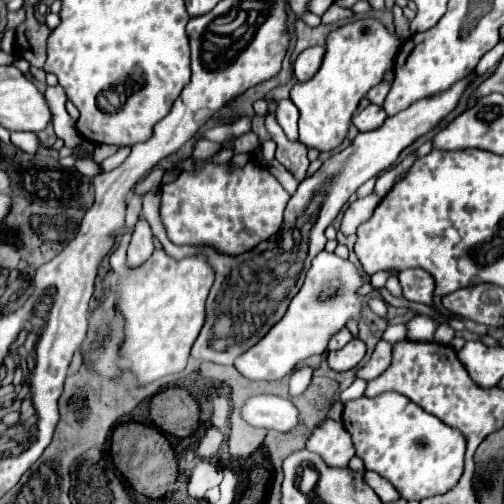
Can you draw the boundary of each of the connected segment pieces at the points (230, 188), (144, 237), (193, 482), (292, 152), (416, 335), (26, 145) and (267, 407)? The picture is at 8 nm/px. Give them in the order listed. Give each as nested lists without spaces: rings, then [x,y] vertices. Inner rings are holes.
[[[248,162],[242,170],[230,170],[228,164],[224,166],[206,164],[200,172],[194,172],[194,174],[182,172],[176,182],[162,186],[162,202],[166,204],[160,208],[160,214],[164,218],[168,238],[174,244],[212,246],[222,254],[236,256],[236,254],[248,252],[250,248],[254,248],[262,240],[268,240],[280,230],[282,214],[284,214],[288,200],[290,200],[290,194],[280,186],[280,182],[274,176],[270,176],[266,168],[254,166],[252,162]]]
[[[142,216],[136,222],[134,234],[132,234],[132,240],[130,240],[130,246],[128,246],[128,262],[132,266],[142,264],[152,254],[152,250],[154,250],[154,246],[152,246],[152,230],[150,230],[148,220]]]
[[[202,460],[190,474],[188,492],[192,498],[204,498],[204,494],[222,482],[222,468]]]
[[[270,112],[266,116],[266,130],[270,134],[270,138],[276,142],[276,160],[280,164],[286,166],[286,170],[292,172],[292,176],[302,182],[308,174],[308,166],[310,166],[310,160],[306,156],[308,148],[304,148],[304,144],[300,142],[292,142],[286,138],[284,130],[280,128],[280,124],[276,122],[276,116],[274,112]]]
[[[416,316],[408,324],[408,340],[414,342],[431,342],[438,323],[430,316]]]
[[[12,132],[12,144],[22,148],[28,154],[36,154],[38,148],[42,146],[40,138],[36,134],[32,134],[32,132]]]
[[[270,394],[252,396],[242,408],[242,416],[248,424],[256,428],[268,428],[278,432],[290,432],[298,424],[296,406],[286,398]]]

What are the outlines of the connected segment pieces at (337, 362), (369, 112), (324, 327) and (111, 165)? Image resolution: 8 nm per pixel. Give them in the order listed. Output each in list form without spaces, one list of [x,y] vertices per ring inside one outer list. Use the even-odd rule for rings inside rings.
[[[352,338],[344,348],[336,352],[328,352],[328,366],[332,370],[344,372],[354,368],[366,356],[366,344],[360,338]]]
[[[370,104],[370,106],[366,106],[360,114],[356,114],[352,122],[354,122],[354,126],[356,126],[360,132],[368,132],[368,130],[380,128],[386,118],[388,118],[388,116],[386,116],[386,112],[384,112],[382,106]]]
[[[322,250],[314,260],[306,274],[306,280],[300,288],[300,292],[292,298],[288,312],[284,318],[270,328],[270,332],[256,344],[252,350],[248,350],[240,360],[236,360],[236,368],[250,380],[282,380],[284,376],[292,374],[296,366],[312,356],[324,354],[328,348],[330,338],[340,332],[348,320],[360,320],[364,300],[358,296],[360,286],[364,286],[364,276],[360,270],[350,262],[334,252]],[[332,288],[344,288],[340,296],[324,296],[324,292],[332,292]]]
[[[128,146],[120,148],[114,156],[110,156],[110,158],[106,158],[106,160],[102,160],[102,162],[100,162],[100,164],[102,164],[102,168],[104,168],[104,170],[114,170],[114,168],[118,168],[118,166],[128,158],[128,152],[130,152],[130,148],[128,148]]]

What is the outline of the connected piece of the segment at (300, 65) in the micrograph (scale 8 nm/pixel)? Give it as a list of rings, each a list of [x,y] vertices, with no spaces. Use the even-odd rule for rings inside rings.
[[[312,46],[312,48],[306,48],[296,58],[296,62],[294,62],[294,74],[296,74],[296,78],[300,82],[310,80],[318,72],[318,68],[320,68],[320,64],[324,60],[324,52],[326,52],[324,46]]]

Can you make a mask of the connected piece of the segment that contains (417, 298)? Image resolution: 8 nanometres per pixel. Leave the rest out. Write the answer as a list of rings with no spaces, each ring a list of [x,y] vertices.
[[[422,268],[402,270],[398,274],[404,298],[410,302],[422,302],[434,306],[434,280]]]

